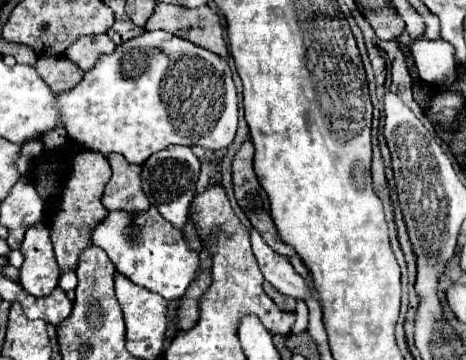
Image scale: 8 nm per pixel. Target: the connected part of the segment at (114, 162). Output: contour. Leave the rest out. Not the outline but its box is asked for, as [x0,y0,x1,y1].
[102,154,150,214]

